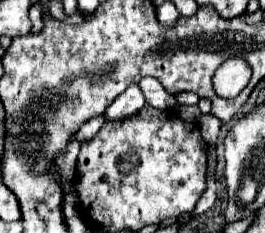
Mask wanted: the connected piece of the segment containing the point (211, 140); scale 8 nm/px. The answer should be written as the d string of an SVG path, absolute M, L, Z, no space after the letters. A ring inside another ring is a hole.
M206 114L206 116L200 118L200 132L202 132L202 138L204 138L204 142L208 146L214 146L216 144L220 126L222 126L222 122L216 116L212 116L212 114Z

